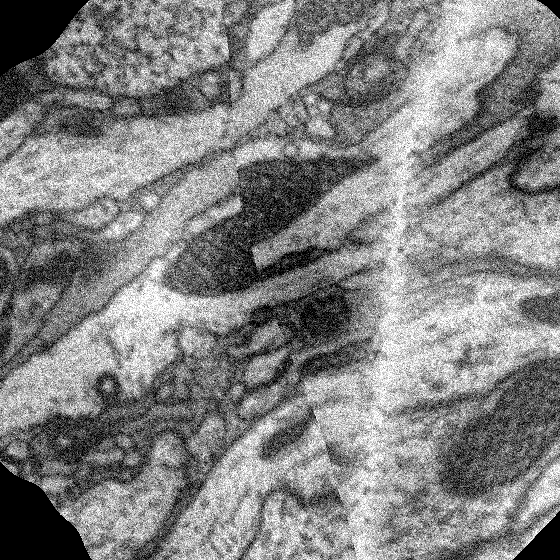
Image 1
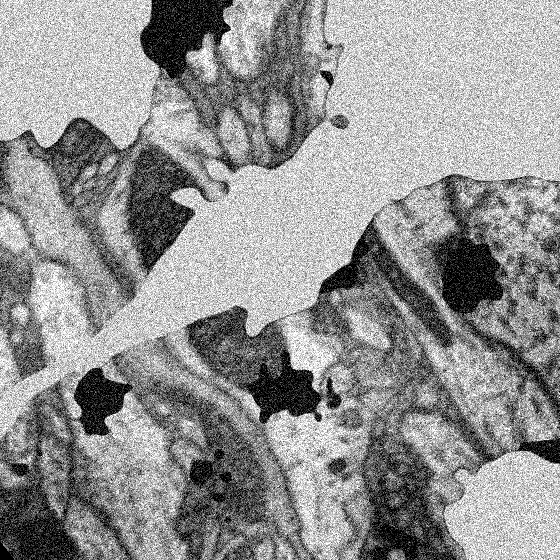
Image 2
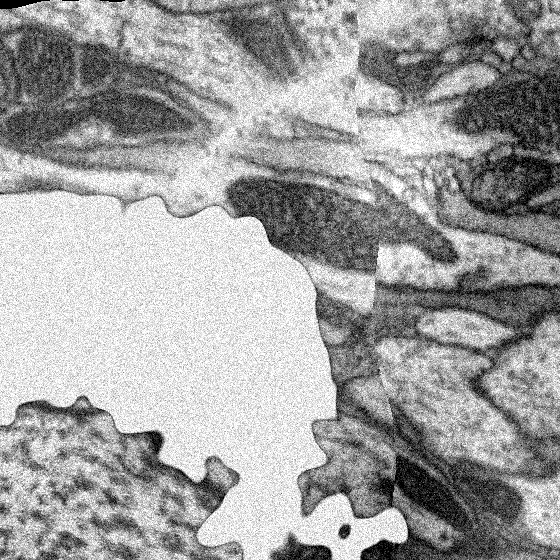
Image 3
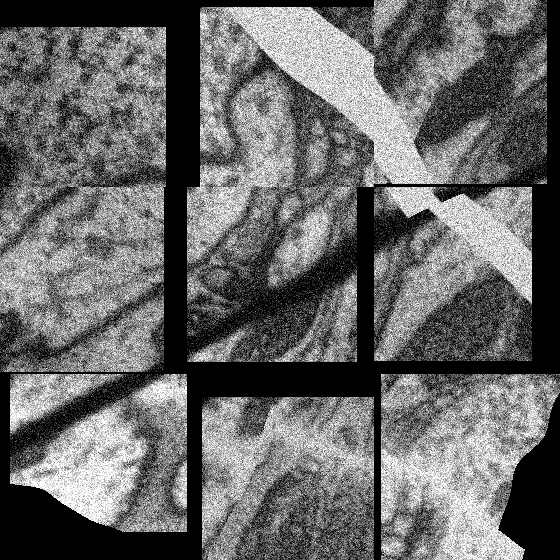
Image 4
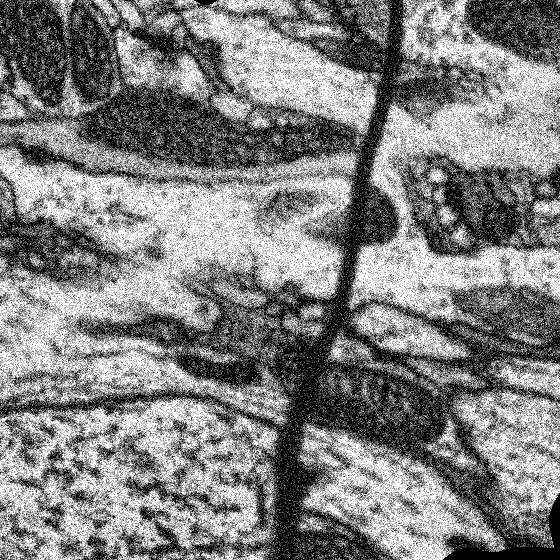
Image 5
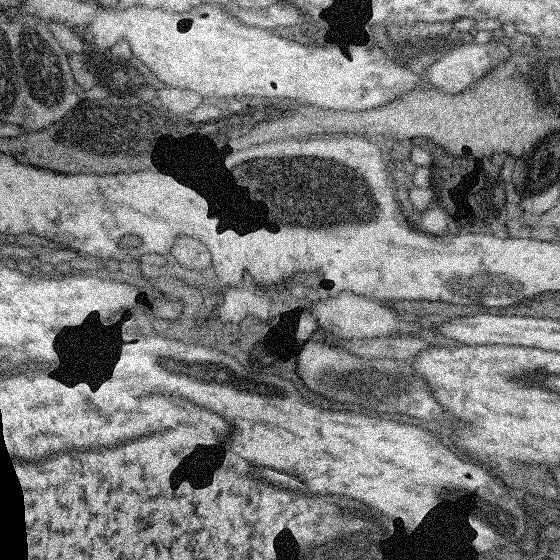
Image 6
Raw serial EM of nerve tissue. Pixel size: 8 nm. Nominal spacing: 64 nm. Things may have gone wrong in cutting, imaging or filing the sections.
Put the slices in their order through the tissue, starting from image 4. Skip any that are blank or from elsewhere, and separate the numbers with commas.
4, 3, 1, 2, 6, 5

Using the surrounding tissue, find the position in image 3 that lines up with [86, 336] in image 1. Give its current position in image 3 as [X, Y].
[108, 187]

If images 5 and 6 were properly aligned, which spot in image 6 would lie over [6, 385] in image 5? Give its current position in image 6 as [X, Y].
[41, 432]

